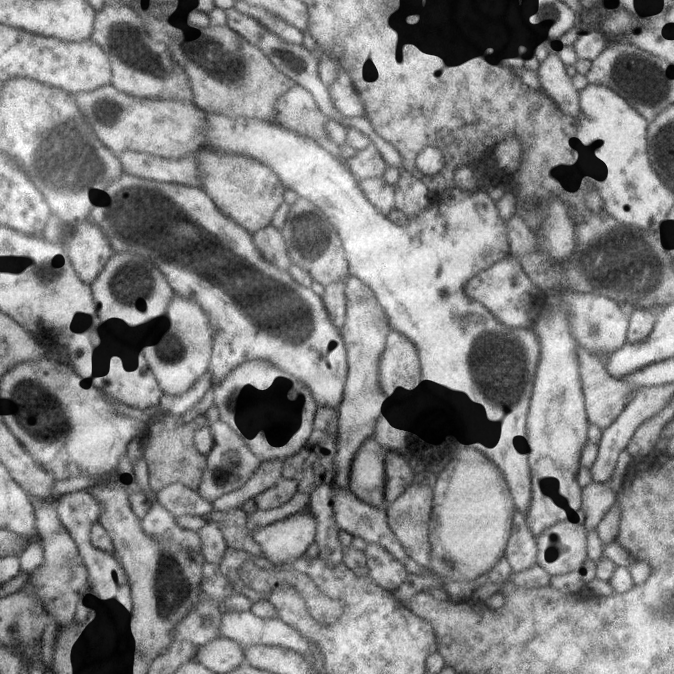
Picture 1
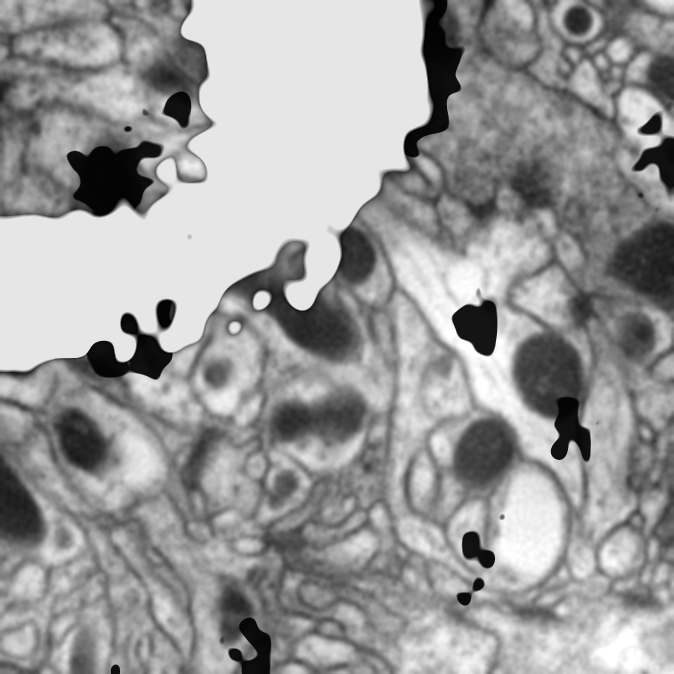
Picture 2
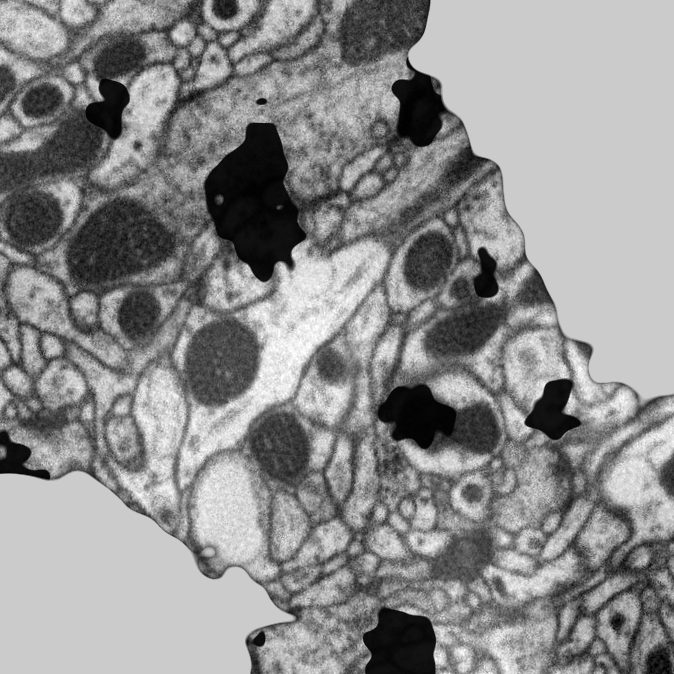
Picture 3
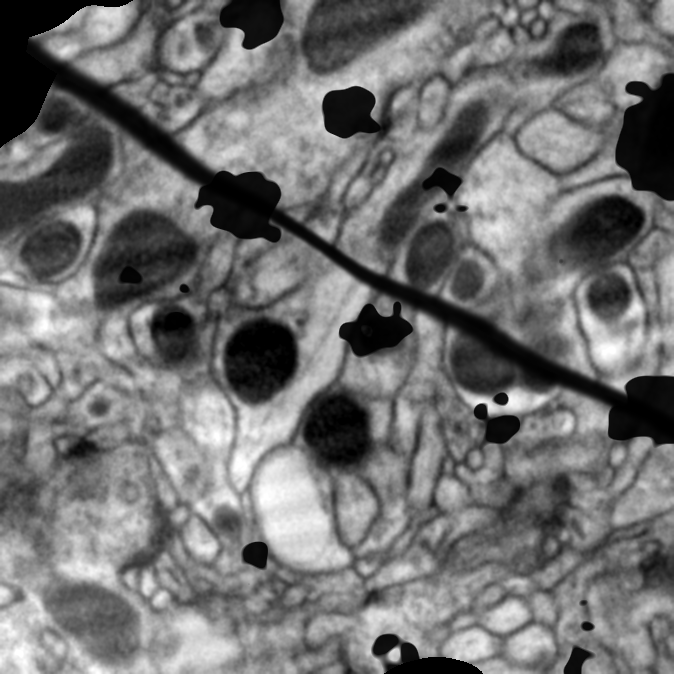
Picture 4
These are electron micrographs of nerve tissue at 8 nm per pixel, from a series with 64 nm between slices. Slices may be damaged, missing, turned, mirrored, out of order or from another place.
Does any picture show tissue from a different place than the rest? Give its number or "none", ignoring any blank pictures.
none

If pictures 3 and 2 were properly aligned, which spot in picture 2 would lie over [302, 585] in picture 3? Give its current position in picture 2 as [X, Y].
[447, 590]

